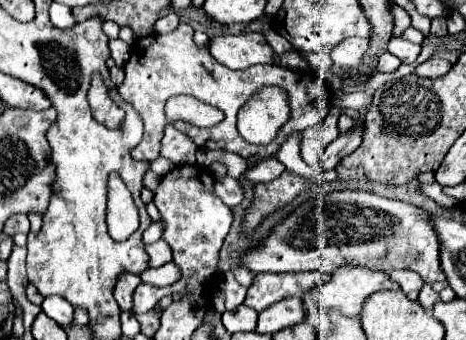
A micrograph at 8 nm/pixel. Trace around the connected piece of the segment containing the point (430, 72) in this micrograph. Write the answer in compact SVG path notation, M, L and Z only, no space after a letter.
M428 58L426 62L416 66L416 74L418 76L426 76L426 78L440 78L442 74L446 74L450 70L450 62L442 60L442 58Z

